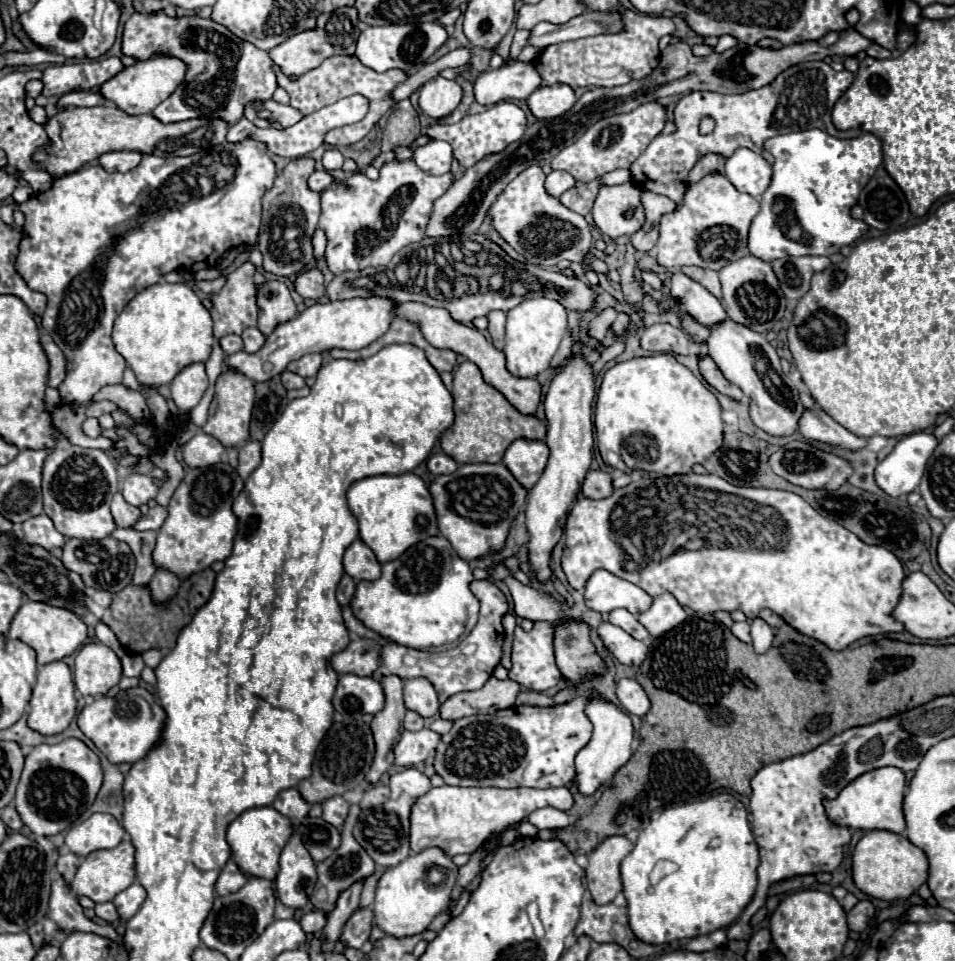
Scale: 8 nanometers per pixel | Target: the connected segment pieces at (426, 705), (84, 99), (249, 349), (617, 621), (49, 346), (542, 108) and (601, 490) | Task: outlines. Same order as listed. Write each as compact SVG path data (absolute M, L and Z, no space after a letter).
M413 678L403 682L405 708L417 712L421 718L433 718L439 714L439 700L429 680Z
M69 92L57 100L57 108L71 108L71 106L99 106L107 104L99 92Z
M247 328L243 334L241 334L241 338L243 338L243 344L245 344L245 352L247 354L255 354L263 344L265 344L265 336L257 330L257 328Z
M613 610L613 612L609 612L607 620L609 620L611 624L623 628L627 634L631 634L631 636L637 638L637 640L645 640L645 638L649 636L649 632L639 624L637 616L629 614L627 610Z
M43 332L43 336L41 336L41 344L43 344L43 350L47 352L49 364L51 364L51 368L49 368L49 386L57 388L67 376L67 360L65 360L63 352L59 350L59 346L53 342L53 338L49 338L47 332Z
M553 84L553 86L539 86L527 98L527 106L537 120L549 120L569 112L575 100L577 100L575 92L569 86Z
M589 470L589 474L585 476L581 492L585 498L591 498L591 500L607 498L609 494L613 494L611 476L607 472L601 472L601 470Z

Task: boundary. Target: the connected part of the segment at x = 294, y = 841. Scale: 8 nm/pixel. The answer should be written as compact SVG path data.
M293 828L289 842L281 852L279 866L281 870L275 878L275 886L281 902L289 908L303 908L317 884L317 872L313 858L297 834L297 828Z

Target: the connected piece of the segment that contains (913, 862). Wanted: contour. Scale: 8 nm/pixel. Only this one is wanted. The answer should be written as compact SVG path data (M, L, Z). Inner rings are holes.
M871 830L855 846L853 880L855 880L855 886L871 898L907 900L919 890L919 886L927 882L927 856L921 848L913 846L901 834Z

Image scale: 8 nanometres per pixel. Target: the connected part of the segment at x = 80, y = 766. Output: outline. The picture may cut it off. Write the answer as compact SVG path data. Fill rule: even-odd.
M67 738L59 744L39 744L25 758L25 768L15 794L15 808L35 836L55 836L71 828L93 804L103 782L97 754L81 740Z

